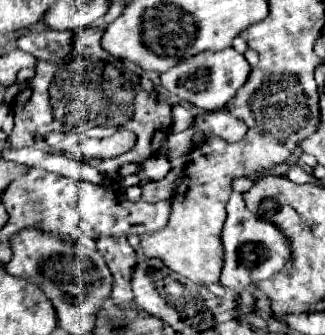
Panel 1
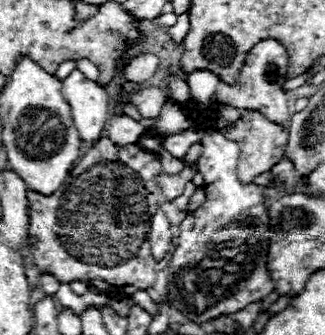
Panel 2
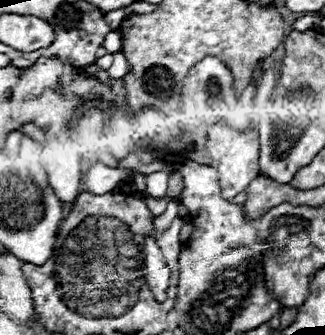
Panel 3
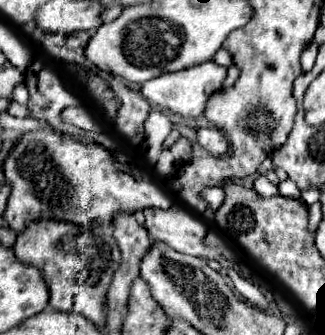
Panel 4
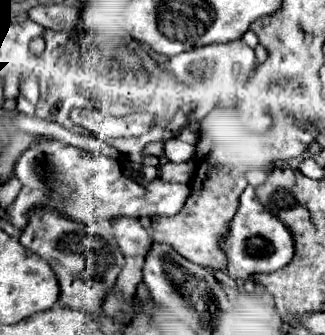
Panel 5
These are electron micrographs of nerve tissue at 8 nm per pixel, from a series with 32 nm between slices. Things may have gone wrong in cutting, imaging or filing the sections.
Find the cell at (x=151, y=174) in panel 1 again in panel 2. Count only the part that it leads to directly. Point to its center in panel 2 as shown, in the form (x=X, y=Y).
(x=178, y=145)

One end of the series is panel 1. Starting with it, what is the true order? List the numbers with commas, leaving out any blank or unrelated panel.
1, 5, 4, 3, 2

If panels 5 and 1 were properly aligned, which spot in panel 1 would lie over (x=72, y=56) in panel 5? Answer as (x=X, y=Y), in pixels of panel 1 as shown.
(x=63, y=79)

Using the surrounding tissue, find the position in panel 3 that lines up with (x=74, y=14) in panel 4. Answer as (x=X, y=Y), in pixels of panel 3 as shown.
(x=12, y=287)

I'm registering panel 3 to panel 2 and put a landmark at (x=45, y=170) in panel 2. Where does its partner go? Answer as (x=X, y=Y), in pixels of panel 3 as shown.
(x=32, y=237)

